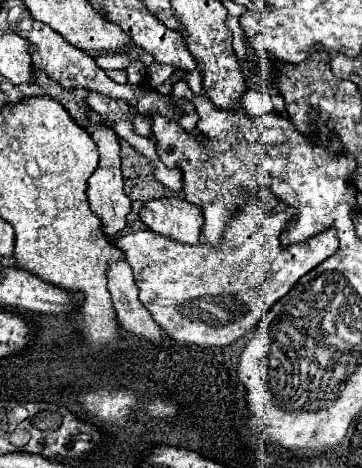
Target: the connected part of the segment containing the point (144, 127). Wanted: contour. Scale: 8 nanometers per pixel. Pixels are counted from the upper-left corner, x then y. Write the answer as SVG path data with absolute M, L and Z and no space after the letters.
M132 110L132 112L134 112L134 132L144 138L150 138L152 136L152 118L140 116L136 110Z

